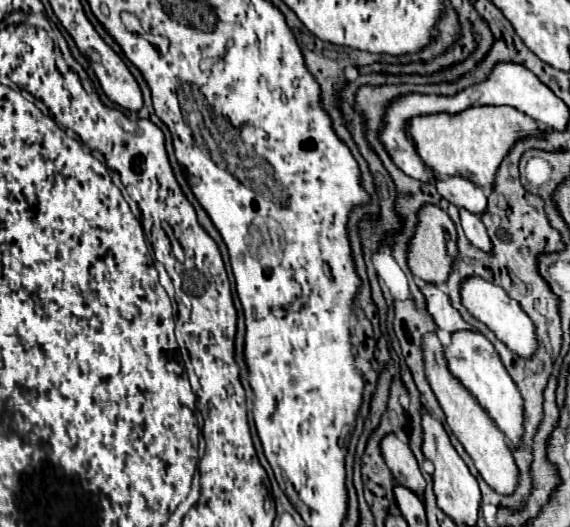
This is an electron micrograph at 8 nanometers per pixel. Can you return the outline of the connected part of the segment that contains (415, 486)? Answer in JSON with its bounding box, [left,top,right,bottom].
[382,435,426,499]

